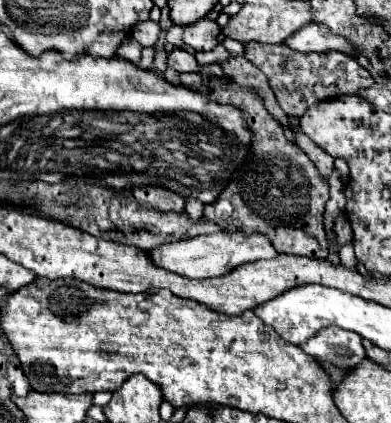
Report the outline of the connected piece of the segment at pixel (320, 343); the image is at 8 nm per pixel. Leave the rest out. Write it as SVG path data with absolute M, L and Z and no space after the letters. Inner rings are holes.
M338 326L322 328L306 344L300 344L300 348L320 362L328 362L342 370L354 368L366 356L362 336Z

